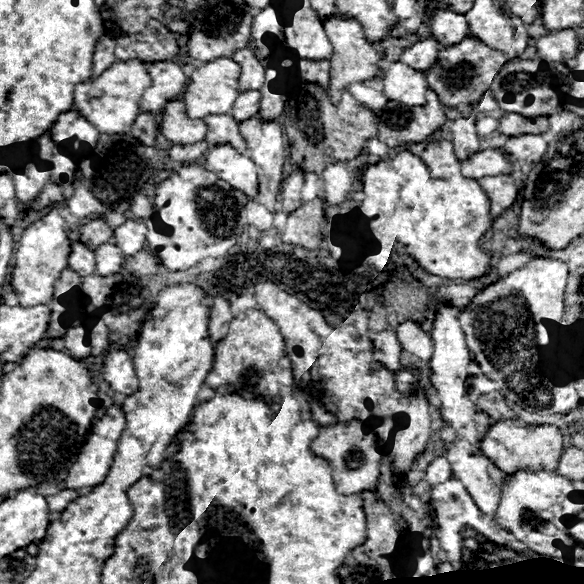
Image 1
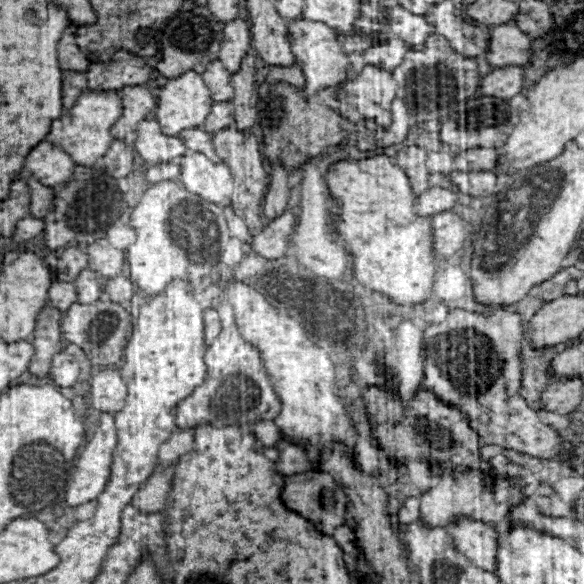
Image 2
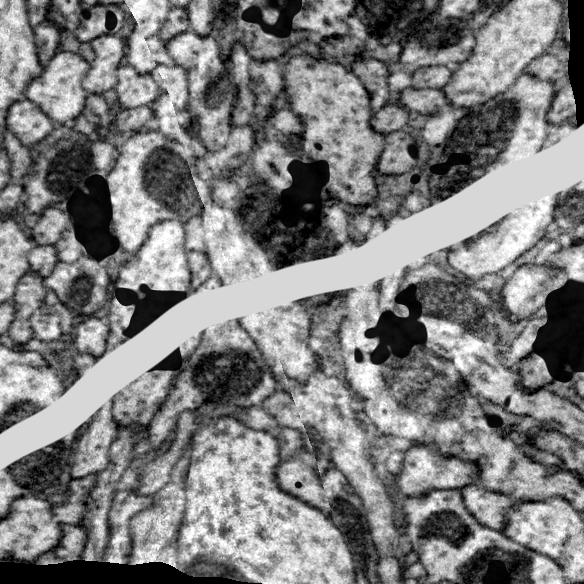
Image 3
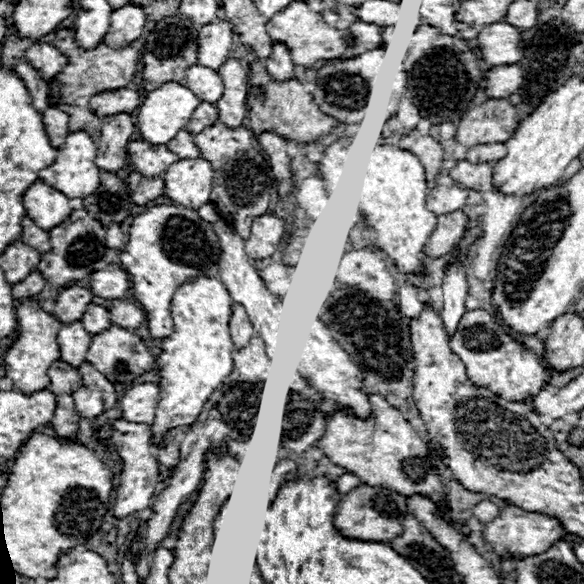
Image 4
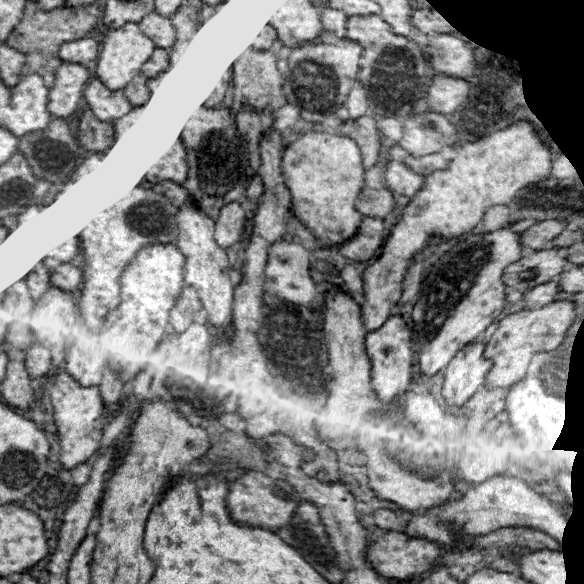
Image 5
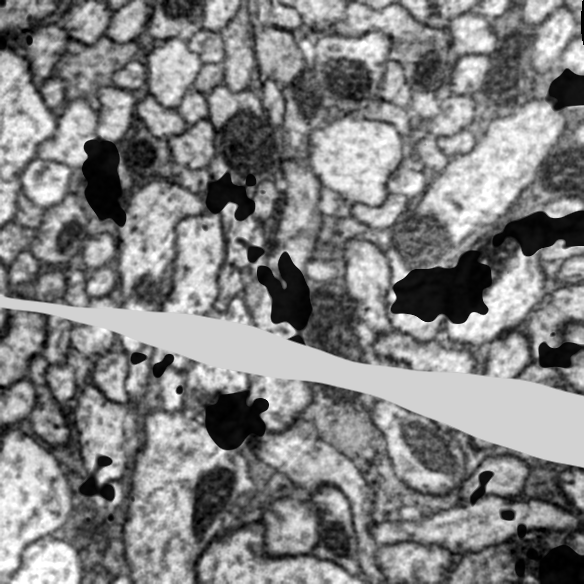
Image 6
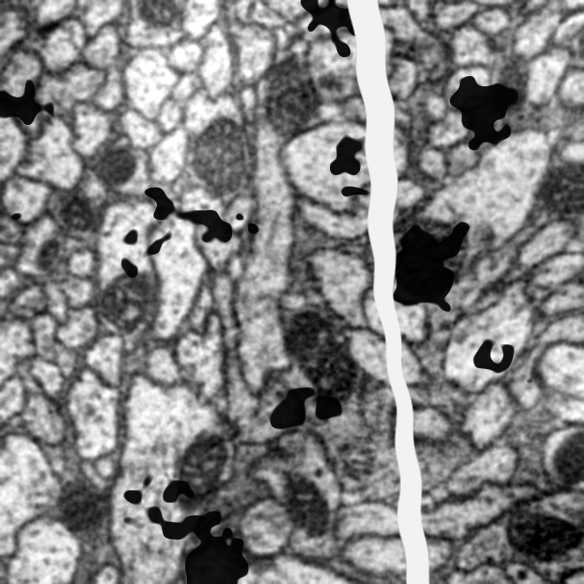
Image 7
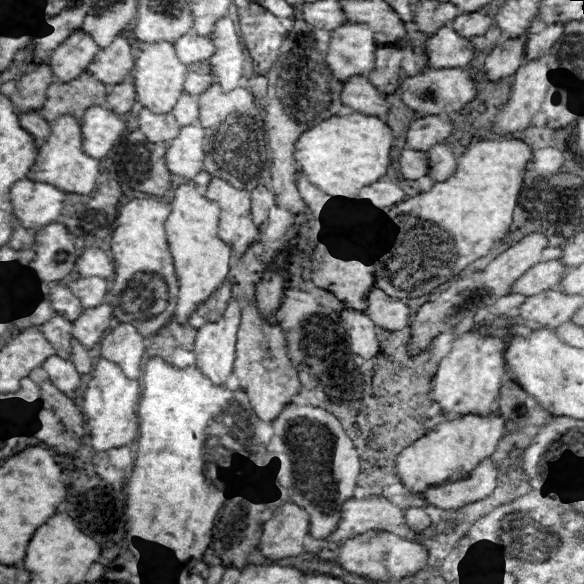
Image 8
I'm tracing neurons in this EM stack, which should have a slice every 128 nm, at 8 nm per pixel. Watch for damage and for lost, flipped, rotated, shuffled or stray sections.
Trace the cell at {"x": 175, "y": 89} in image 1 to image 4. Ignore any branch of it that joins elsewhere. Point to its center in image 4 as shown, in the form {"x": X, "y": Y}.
{"x": 116, "y": 130}

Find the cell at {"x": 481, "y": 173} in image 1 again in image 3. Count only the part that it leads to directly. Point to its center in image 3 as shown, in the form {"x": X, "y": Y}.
{"x": 392, "y": 119}

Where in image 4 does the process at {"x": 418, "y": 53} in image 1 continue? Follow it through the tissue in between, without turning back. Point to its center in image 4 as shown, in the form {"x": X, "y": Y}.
{"x": 367, "y": 36}

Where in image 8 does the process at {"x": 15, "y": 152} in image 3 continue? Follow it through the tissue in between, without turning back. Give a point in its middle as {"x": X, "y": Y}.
{"x": 24, "y": 238}

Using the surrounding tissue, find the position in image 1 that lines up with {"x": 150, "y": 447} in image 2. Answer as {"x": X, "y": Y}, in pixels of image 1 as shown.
{"x": 162, "y": 425}

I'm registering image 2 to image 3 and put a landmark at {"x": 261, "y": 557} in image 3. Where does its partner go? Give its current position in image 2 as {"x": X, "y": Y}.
{"x": 263, "y": 581}

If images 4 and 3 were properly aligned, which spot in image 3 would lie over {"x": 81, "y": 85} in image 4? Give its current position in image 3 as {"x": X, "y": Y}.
{"x": 69, "y": 9}

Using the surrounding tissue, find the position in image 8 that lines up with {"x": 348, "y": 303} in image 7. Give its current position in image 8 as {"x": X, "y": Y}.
{"x": 358, "y": 302}

